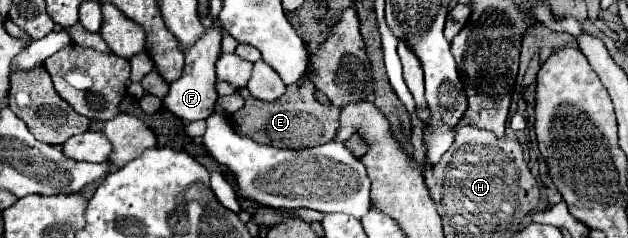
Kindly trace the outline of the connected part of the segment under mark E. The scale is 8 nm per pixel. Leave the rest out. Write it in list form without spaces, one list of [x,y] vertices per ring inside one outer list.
[[[307,77],[299,79],[299,85],[293,83],[287,87],[285,95],[277,101],[261,101],[253,97],[247,89],[239,89],[239,95],[245,99],[245,107],[231,115],[233,129],[263,145],[273,145],[281,149],[303,149],[329,143],[339,131],[339,111],[333,105],[321,105],[315,97],[315,87]]]

